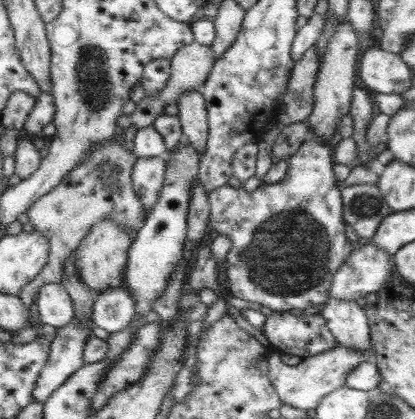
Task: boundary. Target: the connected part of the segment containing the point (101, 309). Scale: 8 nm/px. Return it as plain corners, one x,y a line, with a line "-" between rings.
123,288
104,292
97,300
94,325
110,333
125,330
136,318
136,301

